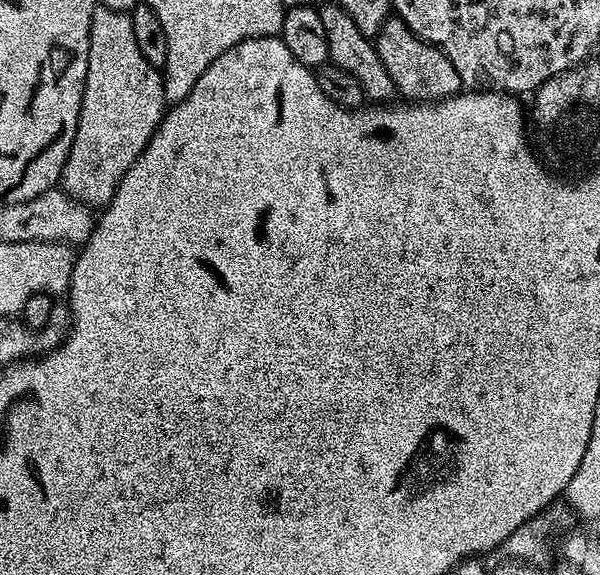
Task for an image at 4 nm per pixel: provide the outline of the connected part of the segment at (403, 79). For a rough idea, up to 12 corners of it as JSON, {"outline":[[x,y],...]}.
{"outline":[[404,21],[373,45],[403,100],[437,103],[463,90],[439,47]]}

